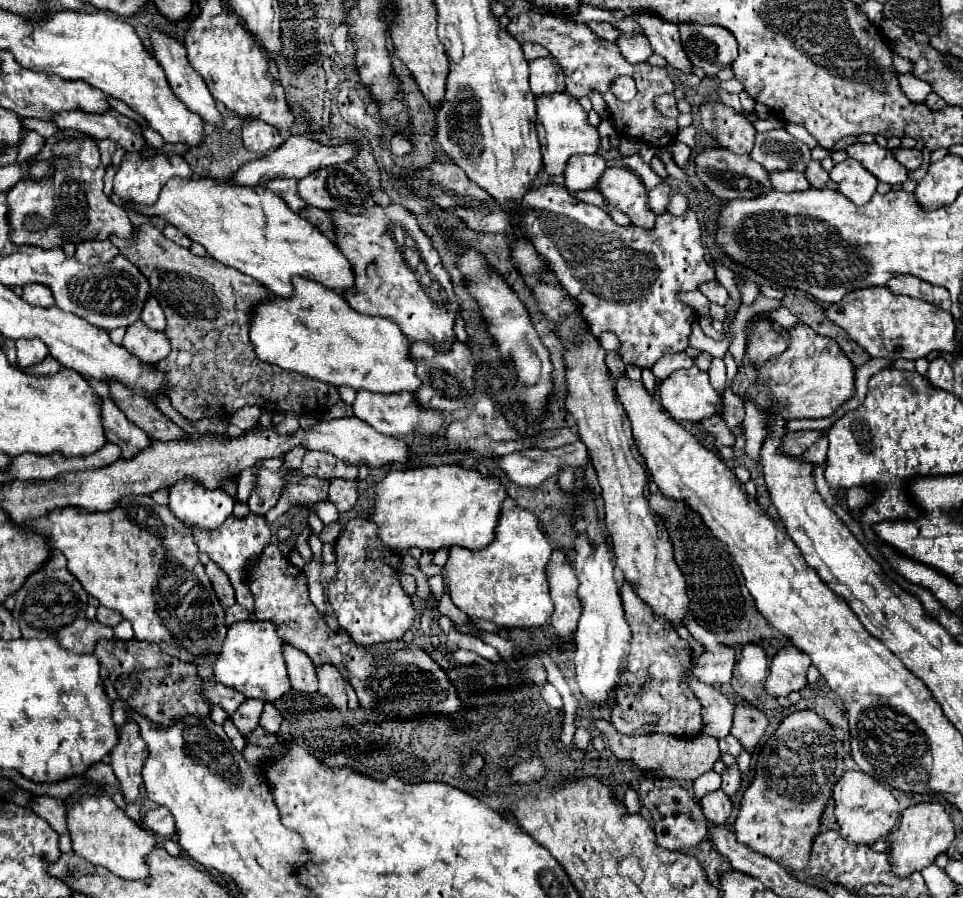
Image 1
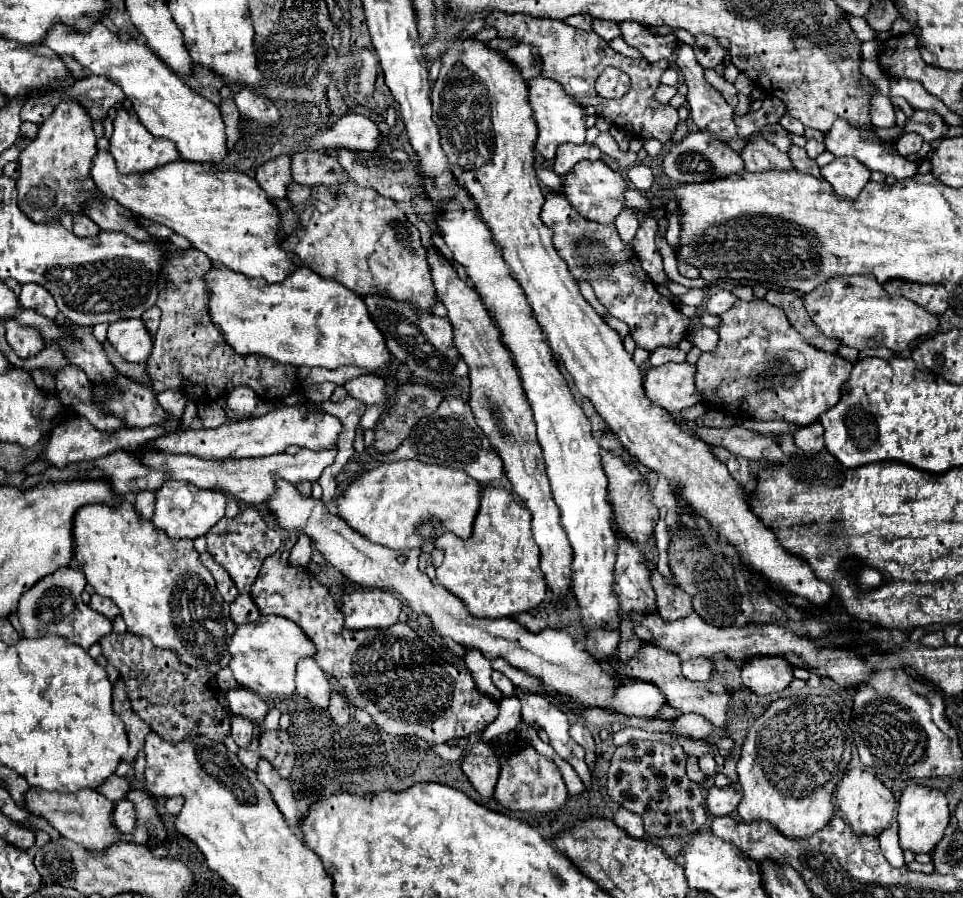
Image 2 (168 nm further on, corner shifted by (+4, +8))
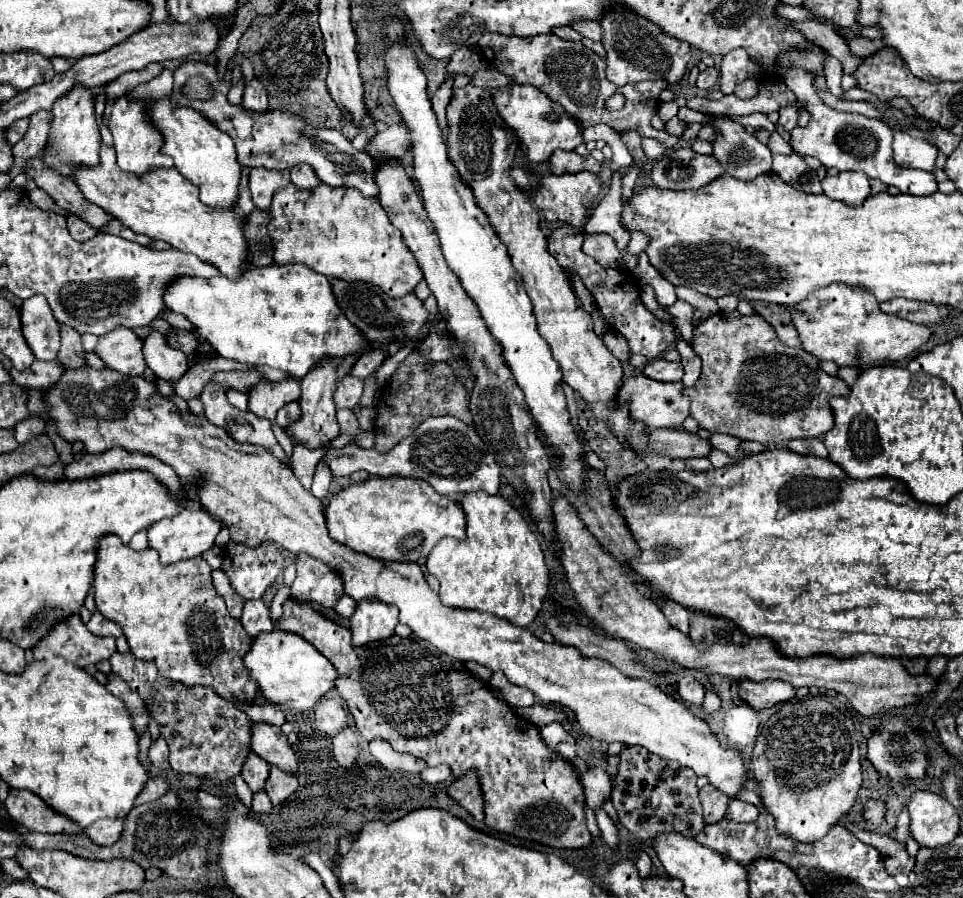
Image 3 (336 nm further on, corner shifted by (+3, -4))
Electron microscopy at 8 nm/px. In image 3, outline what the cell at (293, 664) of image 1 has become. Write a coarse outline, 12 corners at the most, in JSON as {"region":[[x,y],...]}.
{"region":[[322,698],[316,728],[330,738],[350,726],[344,700]]}

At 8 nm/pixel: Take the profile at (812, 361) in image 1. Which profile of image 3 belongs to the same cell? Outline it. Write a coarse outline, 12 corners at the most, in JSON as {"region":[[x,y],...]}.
{"region":[[758,314],[694,326],[690,416],[764,446],[822,438],[848,396]]}

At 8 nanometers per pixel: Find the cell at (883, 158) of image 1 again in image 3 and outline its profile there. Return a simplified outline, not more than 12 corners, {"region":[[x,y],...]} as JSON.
{"region":[[814,74],[782,82],[808,102],[790,132],[798,156],[860,170],[902,194],[938,192],[932,172],[896,166],[884,122],[822,104]]}

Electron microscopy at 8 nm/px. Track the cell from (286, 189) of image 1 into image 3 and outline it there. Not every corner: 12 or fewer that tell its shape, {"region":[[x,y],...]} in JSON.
{"region":[[250,170],[252,200],[268,210],[278,188],[290,182],[290,170]]}

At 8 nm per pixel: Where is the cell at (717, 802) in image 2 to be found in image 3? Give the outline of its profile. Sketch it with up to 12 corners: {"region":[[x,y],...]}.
{"region":[[730,800],[726,818],[754,822],[758,808],[742,800]]}

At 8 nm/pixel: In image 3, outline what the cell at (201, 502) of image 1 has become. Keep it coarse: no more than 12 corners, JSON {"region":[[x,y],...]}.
{"region":[[186,508],[148,528],[164,566],[214,546],[222,524]]}

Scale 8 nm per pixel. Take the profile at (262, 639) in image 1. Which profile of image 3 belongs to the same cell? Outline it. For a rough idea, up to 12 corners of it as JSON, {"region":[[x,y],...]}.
{"region":[[256,636],[244,658],[270,704],[314,710],[336,668],[304,638]]}

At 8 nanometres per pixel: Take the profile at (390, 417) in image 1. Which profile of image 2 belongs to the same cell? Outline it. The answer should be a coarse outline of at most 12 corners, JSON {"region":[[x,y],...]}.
{"region":[[377,374],[347,380],[349,396],[365,406],[383,404],[387,382]]}

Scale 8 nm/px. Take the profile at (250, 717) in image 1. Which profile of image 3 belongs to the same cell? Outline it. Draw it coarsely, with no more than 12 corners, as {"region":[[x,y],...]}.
{"region":[[254,752],[244,762],[242,778],[256,794],[268,780],[270,764]]}

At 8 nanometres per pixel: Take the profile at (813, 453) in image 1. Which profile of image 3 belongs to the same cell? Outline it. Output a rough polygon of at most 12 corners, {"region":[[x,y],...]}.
{"region":[[820,438],[792,440],[786,448],[802,456],[828,456]]}

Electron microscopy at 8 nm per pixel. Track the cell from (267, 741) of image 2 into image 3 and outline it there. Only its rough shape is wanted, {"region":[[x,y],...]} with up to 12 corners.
{"region":[[270,766],[268,790],[274,806],[278,806],[298,788],[292,774]]}

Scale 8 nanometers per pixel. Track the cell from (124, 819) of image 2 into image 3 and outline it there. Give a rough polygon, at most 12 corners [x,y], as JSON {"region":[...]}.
{"region":[[104,818],[84,832],[96,846],[118,842],[122,822]]}

